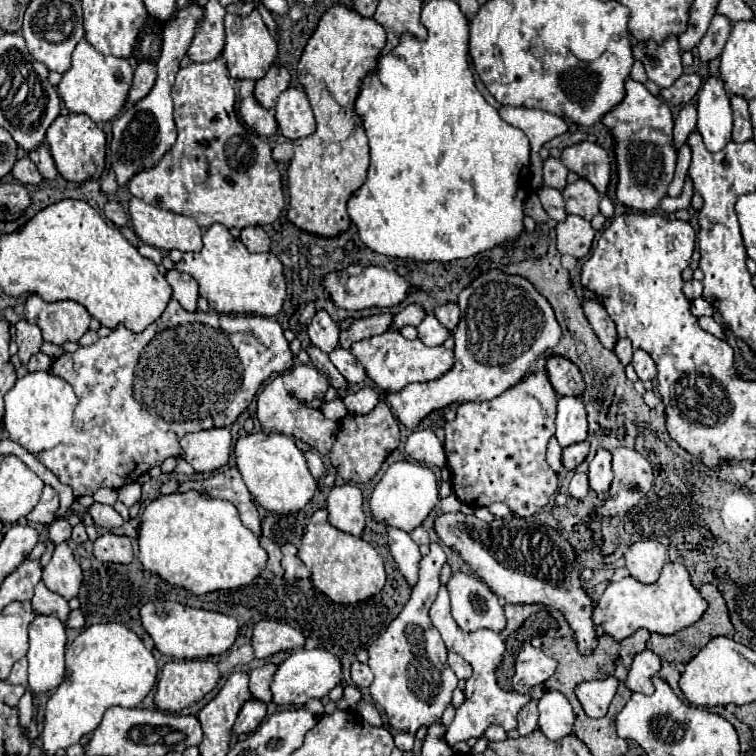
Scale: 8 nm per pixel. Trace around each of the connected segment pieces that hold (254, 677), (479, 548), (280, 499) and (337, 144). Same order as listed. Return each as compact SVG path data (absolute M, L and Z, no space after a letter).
M266 664L266 666L250 672L250 694L252 694L252 698L266 702L266 704L270 702L270 698L272 698L270 682L272 682L274 672L276 672L274 664Z
M456 512L456 514L440 514L436 518L436 532L442 544L448 544L450 548L458 550L464 562L492 588L492 592L504 604L544 604L544 606L552 606L560 610L574 632L578 652L582 652L584 656L590 656L590 652L594 652L598 644L598 630L592 620L594 606L582 586L584 580L580 578L580 564L576 560L576 554L560 530L546 524L532 522L532 520L524 520L518 516L508 516L504 520L494 518L490 524L486 524L478 520L474 514L466 516L462 512Z
M276 432L248 434L244 438L238 438L238 442L234 444L234 456L236 456L236 466L254 502L260 504L264 510L276 514L298 512L312 500L316 492L316 480L310 476L304 454L298 450L298 446L290 436Z
M332 6L318 22L298 62L298 80L316 116L316 132L294 142L294 156L288 166L288 220L310 234L334 238L348 230L346 212L350 196L364 184L368 170L368 140L354 114L354 100L362 78L374 70L376 58L386 44L384 28L362 18L346 6Z

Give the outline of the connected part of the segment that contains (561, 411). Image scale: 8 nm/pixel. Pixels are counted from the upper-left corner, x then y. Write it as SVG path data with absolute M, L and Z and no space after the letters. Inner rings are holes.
M560 398L556 416L556 440L560 446L584 442L588 436L588 422L582 398Z

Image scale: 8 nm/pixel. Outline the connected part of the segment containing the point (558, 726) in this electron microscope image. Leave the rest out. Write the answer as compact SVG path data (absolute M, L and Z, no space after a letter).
M546 690L538 700L538 726L548 740L560 740L572 732L574 712L562 692Z

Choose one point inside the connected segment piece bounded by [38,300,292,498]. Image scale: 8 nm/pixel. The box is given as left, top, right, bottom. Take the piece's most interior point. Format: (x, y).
(188, 365)

